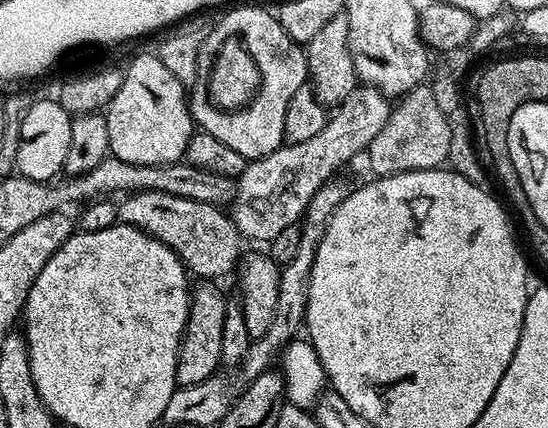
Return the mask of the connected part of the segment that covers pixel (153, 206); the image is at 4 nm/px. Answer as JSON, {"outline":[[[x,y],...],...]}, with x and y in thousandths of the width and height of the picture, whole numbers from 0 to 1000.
{"outline":[[[255,449],[224,463],[214,477],[221,523],[243,526],[292,565],[303,568],[352,645],[372,657],[394,657],[436,617],[442,556],[422,505],[400,481],[332,465],[303,449]]]}

